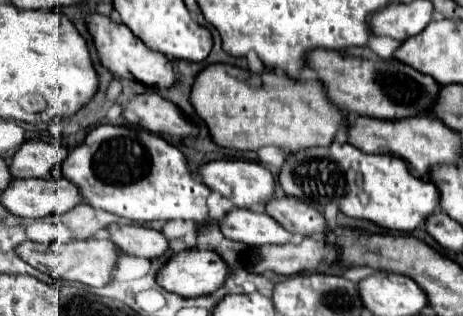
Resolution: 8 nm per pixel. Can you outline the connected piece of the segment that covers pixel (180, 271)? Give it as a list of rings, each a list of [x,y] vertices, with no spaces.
[[[181,250],[173,254],[157,272],[157,284],[183,298],[197,298],[217,290],[229,276],[229,266],[213,250]]]

